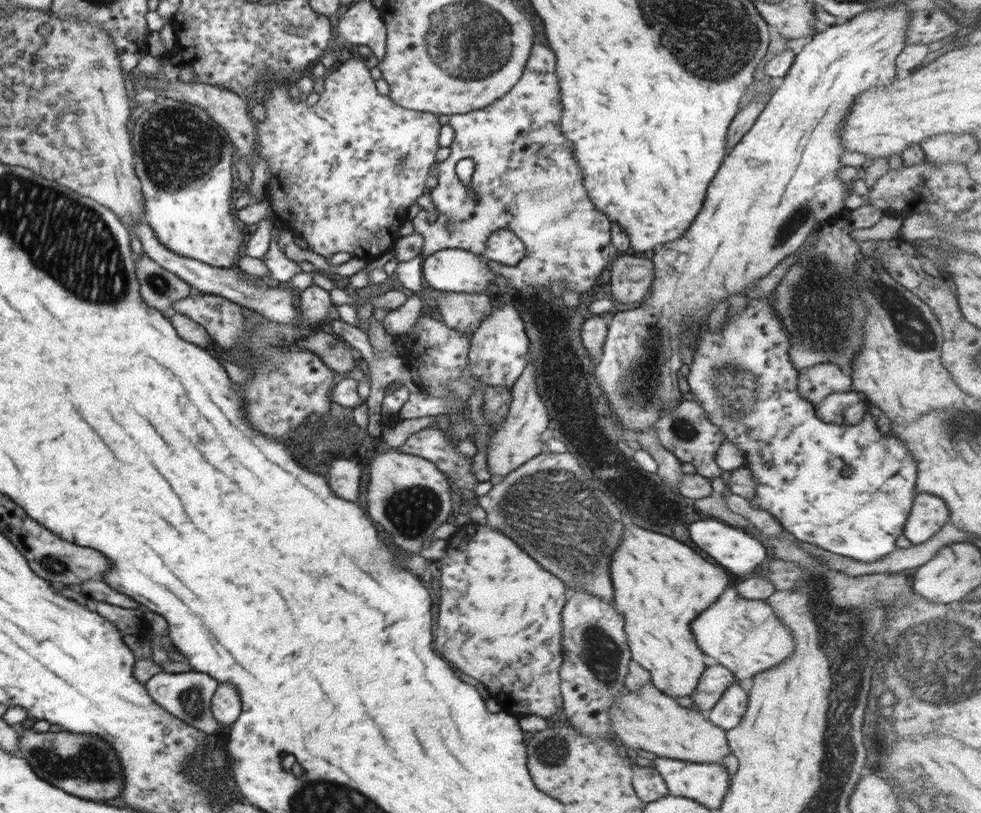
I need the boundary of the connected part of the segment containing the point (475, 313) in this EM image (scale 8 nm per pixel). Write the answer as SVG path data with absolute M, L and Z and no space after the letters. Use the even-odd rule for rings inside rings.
M442 291L435 306L448 328L471 336L481 320L495 305L490 296L480 293L459 293Z

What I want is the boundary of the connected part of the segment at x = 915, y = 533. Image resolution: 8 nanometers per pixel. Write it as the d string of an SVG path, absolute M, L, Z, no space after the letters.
M922 492L914 500L903 533L912 545L924 544L948 522L948 514L942 498Z

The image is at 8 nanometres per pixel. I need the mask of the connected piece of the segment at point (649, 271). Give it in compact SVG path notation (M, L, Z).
M626 254L613 262L610 273L612 296L622 304L643 301L655 279L652 260Z

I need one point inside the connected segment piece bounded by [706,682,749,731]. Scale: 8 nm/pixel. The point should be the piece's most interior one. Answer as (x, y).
(726, 713)

